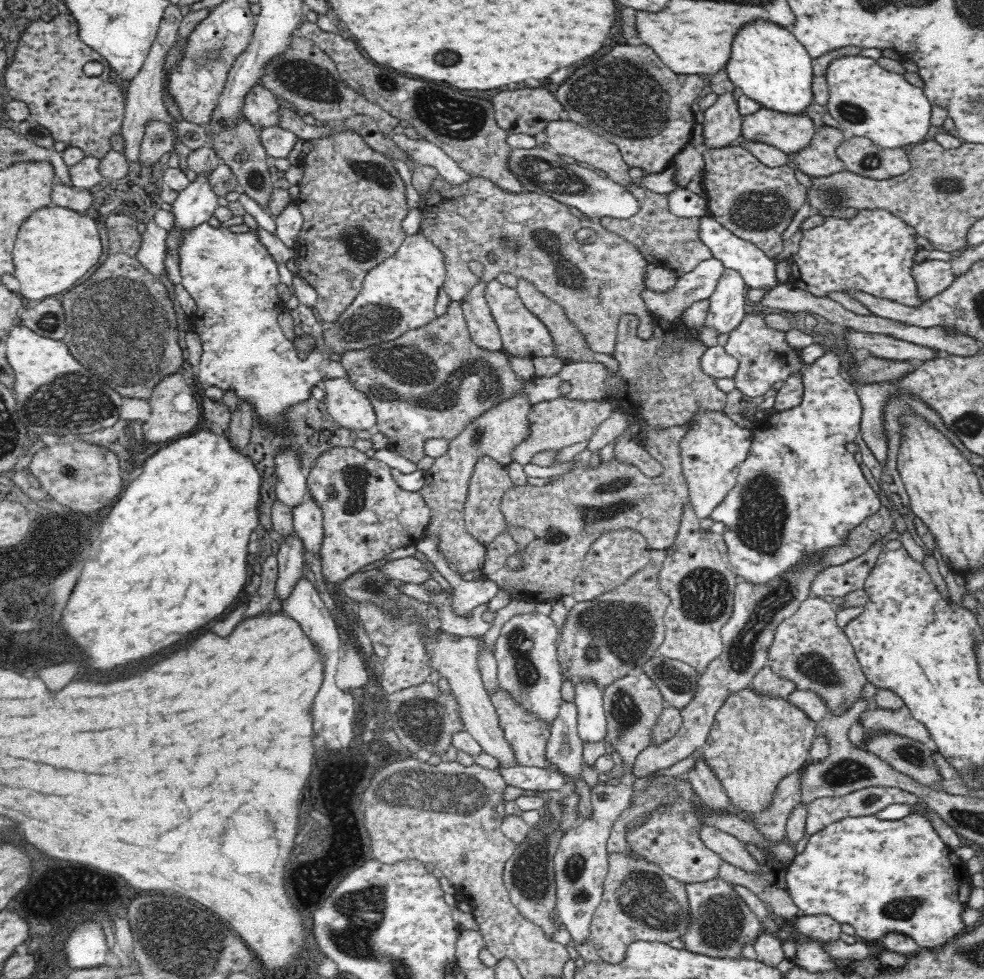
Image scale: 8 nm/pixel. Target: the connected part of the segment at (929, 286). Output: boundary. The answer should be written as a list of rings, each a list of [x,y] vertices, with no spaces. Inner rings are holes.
[[[933,260],[913,266],[913,277],[922,298],[932,298],[955,279],[950,262]]]

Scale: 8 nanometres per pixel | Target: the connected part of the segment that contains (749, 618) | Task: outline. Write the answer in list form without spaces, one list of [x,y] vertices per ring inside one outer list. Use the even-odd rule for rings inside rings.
[[[882,507],[876,514],[862,520],[858,526],[854,526],[846,534],[842,544],[824,548],[820,554],[806,554],[804,560],[800,560],[796,566],[786,570],[780,578],[770,578],[764,584],[754,584],[736,575],[733,613],[721,630],[723,651],[699,675],[694,698],[690,700],[688,706],[680,709],[682,724],[676,734],[664,744],[651,744],[636,756],[634,766],[630,768],[634,778],[646,777],[650,772],[669,768],[676,762],[688,758],[696,749],[702,748],[714,722],[715,714],[722,702],[728,698],[728,694],[748,687],[754,675],[767,665],[768,651],[774,642],[778,625],[792,616],[804,600],[812,597],[811,584],[816,575],[825,568],[840,566],[854,560],[867,551],[876,540],[880,540],[892,530],[894,530],[892,513]]]

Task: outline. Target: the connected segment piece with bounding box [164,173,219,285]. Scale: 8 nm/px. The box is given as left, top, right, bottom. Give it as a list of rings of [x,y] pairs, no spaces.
[[[208,173],[197,175],[197,179],[182,189],[172,204],[170,213],[174,215],[174,226],[166,233],[164,252],[164,275],[173,284],[180,284],[182,280],[180,270],[179,248],[183,236],[193,228],[199,227],[213,216],[219,207],[218,197],[208,187],[206,176]]]

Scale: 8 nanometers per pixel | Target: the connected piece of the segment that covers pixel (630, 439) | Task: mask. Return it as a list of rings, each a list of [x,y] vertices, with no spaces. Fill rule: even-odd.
[[[624,435],[616,442],[615,448],[618,461],[636,465],[646,476],[658,476],[662,472],[662,464],[659,464],[642,445],[638,444],[633,435]]]

